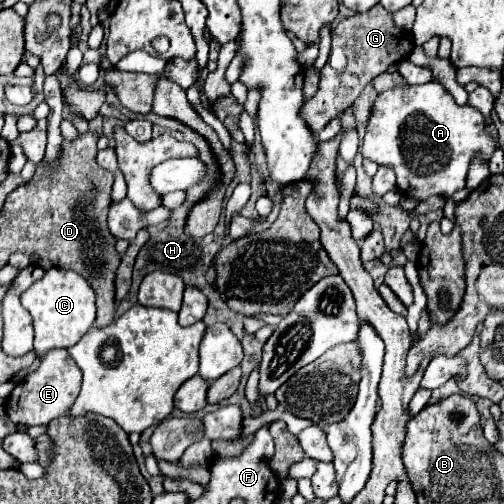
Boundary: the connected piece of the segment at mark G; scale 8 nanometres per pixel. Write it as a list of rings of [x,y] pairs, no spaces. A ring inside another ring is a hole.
[[[376,4],[376,8],[340,22],[332,30],[332,44],[334,44],[334,52],[338,54],[342,52],[346,56],[346,62],[342,70],[326,62],[326,66],[320,72],[318,92],[302,108],[302,114],[308,120],[308,126],[312,128],[314,134],[318,134],[332,118],[346,112],[360,96],[360,92],[366,88],[366,84],[370,84],[378,74],[386,72],[388,64],[408,58],[414,48],[414,36],[408,30],[396,28],[392,22],[392,14],[386,12],[380,4]]]

